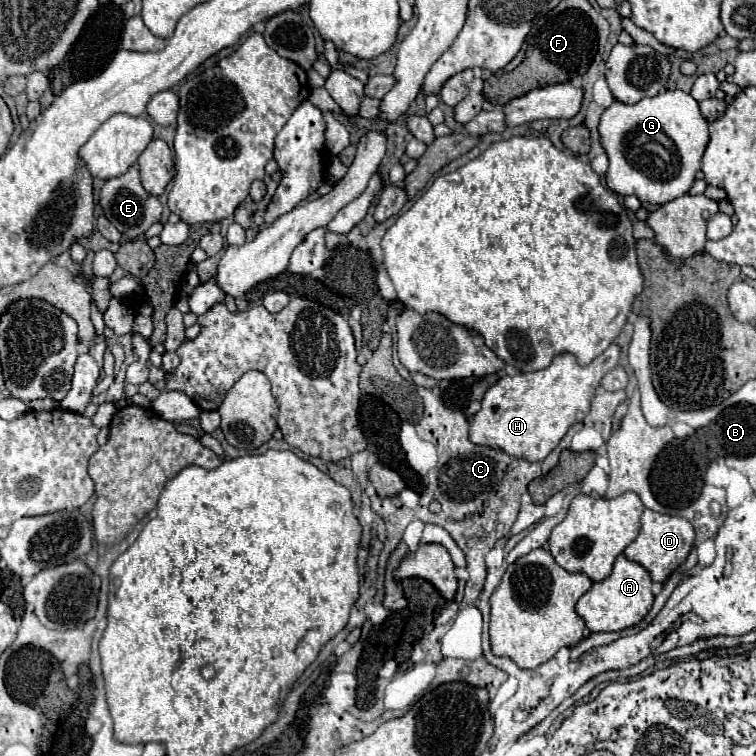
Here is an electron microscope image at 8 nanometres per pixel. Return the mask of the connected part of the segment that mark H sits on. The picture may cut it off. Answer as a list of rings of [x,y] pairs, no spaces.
[[[612,343],[586,367],[578,365],[574,355],[562,353],[554,357],[546,369],[500,377],[498,383],[486,391],[480,409],[470,417],[470,441],[474,445],[502,449],[506,455],[532,463],[544,461],[568,429],[588,415],[594,391],[598,389],[600,379],[618,365],[618,355],[620,349]]]

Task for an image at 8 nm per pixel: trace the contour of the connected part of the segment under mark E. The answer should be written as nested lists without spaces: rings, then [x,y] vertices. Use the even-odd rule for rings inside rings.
[[[132,165],[124,175],[108,179],[100,191],[100,205],[104,207],[104,215],[106,219],[124,235],[130,239],[138,239],[140,235],[144,235],[144,231],[160,221],[162,215],[162,203],[158,201],[158,197],[150,195],[144,191],[142,183],[140,183],[140,173],[138,167]]]

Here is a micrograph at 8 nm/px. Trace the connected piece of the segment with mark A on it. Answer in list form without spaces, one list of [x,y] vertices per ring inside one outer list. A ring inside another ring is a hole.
[[[620,555],[614,563],[610,577],[594,583],[592,589],[578,599],[576,613],[584,619],[586,627],[592,633],[622,631],[622,629],[638,625],[648,615],[652,601],[654,601],[654,595],[652,595],[652,581],[648,571],[640,567],[638,563],[628,561],[624,555]]]

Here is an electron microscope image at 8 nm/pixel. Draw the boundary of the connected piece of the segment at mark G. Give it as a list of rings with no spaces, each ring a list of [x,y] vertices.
[[[674,89],[674,91],[662,91],[656,97],[644,97],[636,105],[626,105],[620,101],[614,101],[600,119],[600,137],[602,147],[608,153],[610,167],[606,173],[608,187],[618,195],[636,195],[642,203],[652,205],[664,205],[680,195],[684,195],[692,183],[694,175],[700,171],[700,159],[708,145],[708,123],[700,115],[698,103],[692,95]]]

